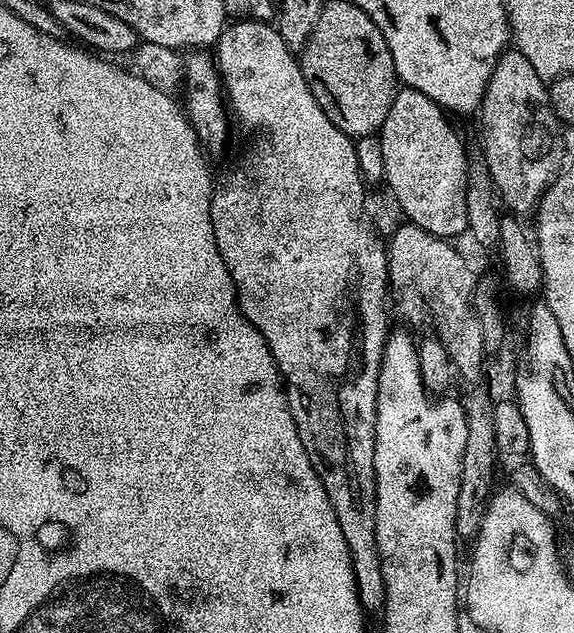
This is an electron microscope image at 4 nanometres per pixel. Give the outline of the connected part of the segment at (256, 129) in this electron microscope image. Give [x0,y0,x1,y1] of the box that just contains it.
[211,20,389,614]

